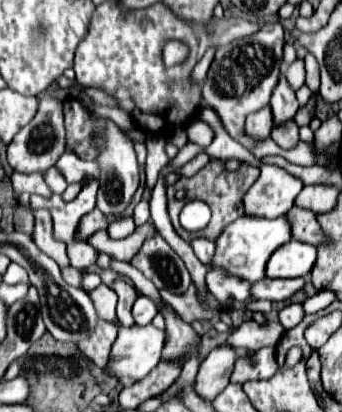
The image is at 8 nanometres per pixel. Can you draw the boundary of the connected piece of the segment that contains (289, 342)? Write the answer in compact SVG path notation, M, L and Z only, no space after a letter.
M316 312L316 314L310 314L310 316L306 316L296 328L292 328L292 330L288 330L288 332L284 332L284 336L280 338L280 342L276 344L276 360L278 360L278 372L282 372L282 368L286 368L286 354L288 354L288 350L290 348L294 348L294 346L298 346L300 350L302 350L302 340L304 340L304 330L306 330L306 326L310 326L316 318L320 318L320 316L324 316L326 312Z

